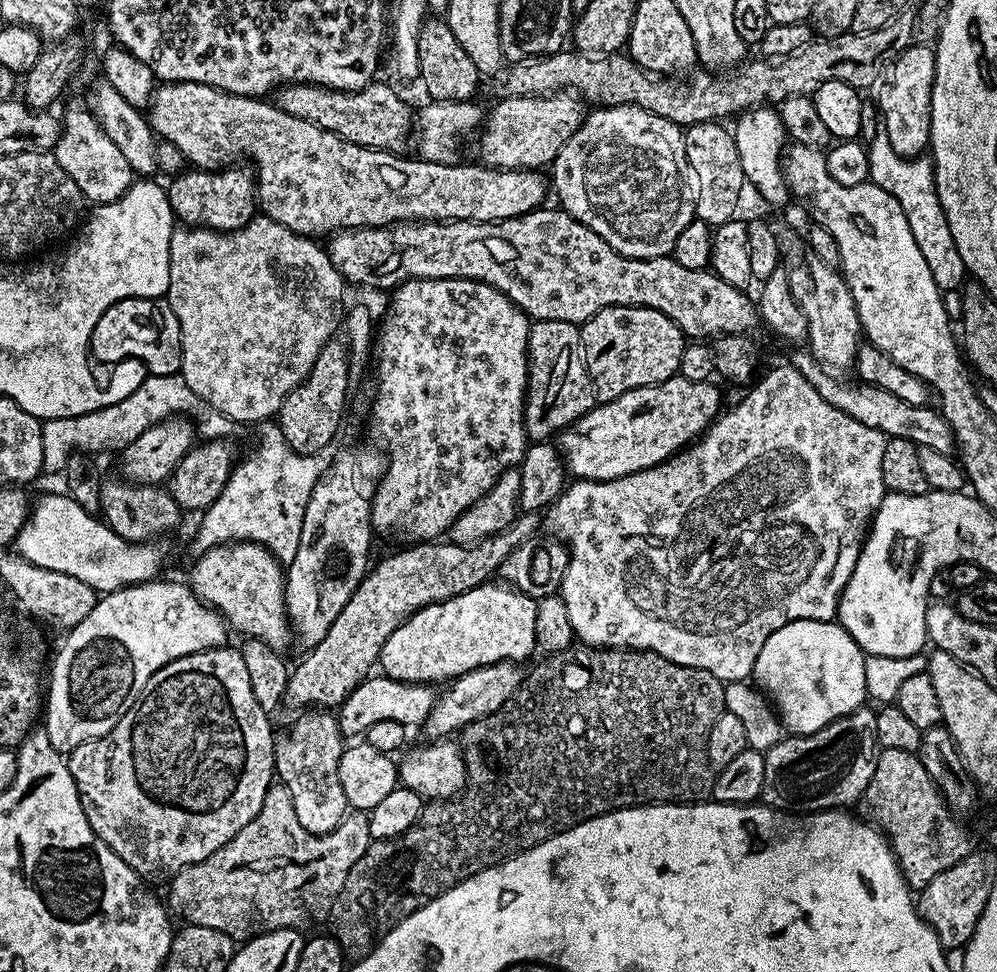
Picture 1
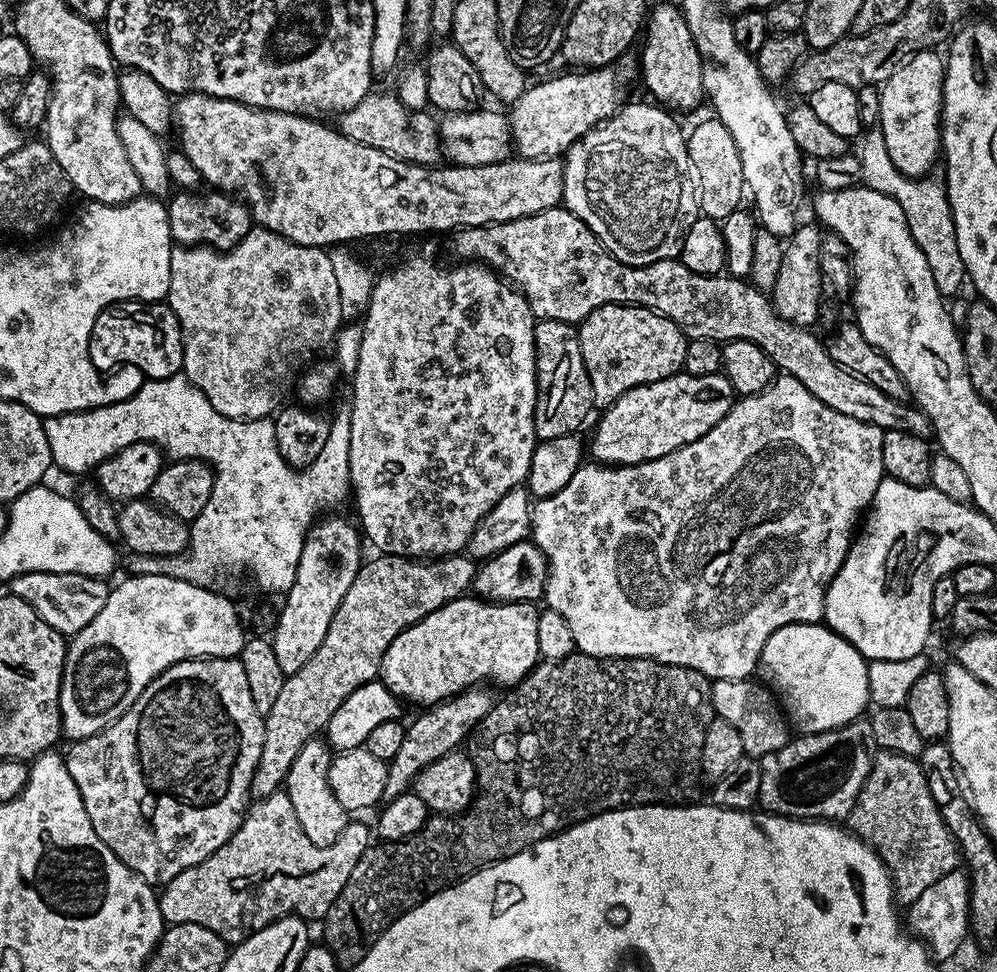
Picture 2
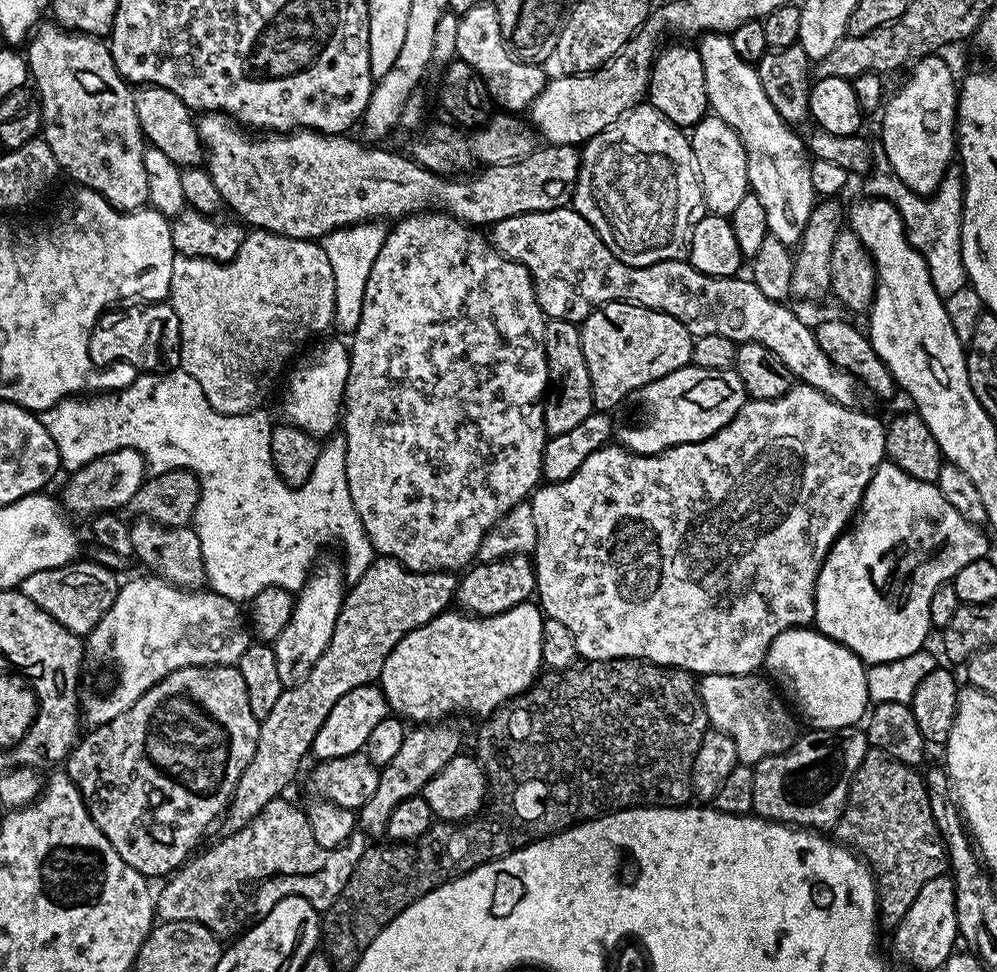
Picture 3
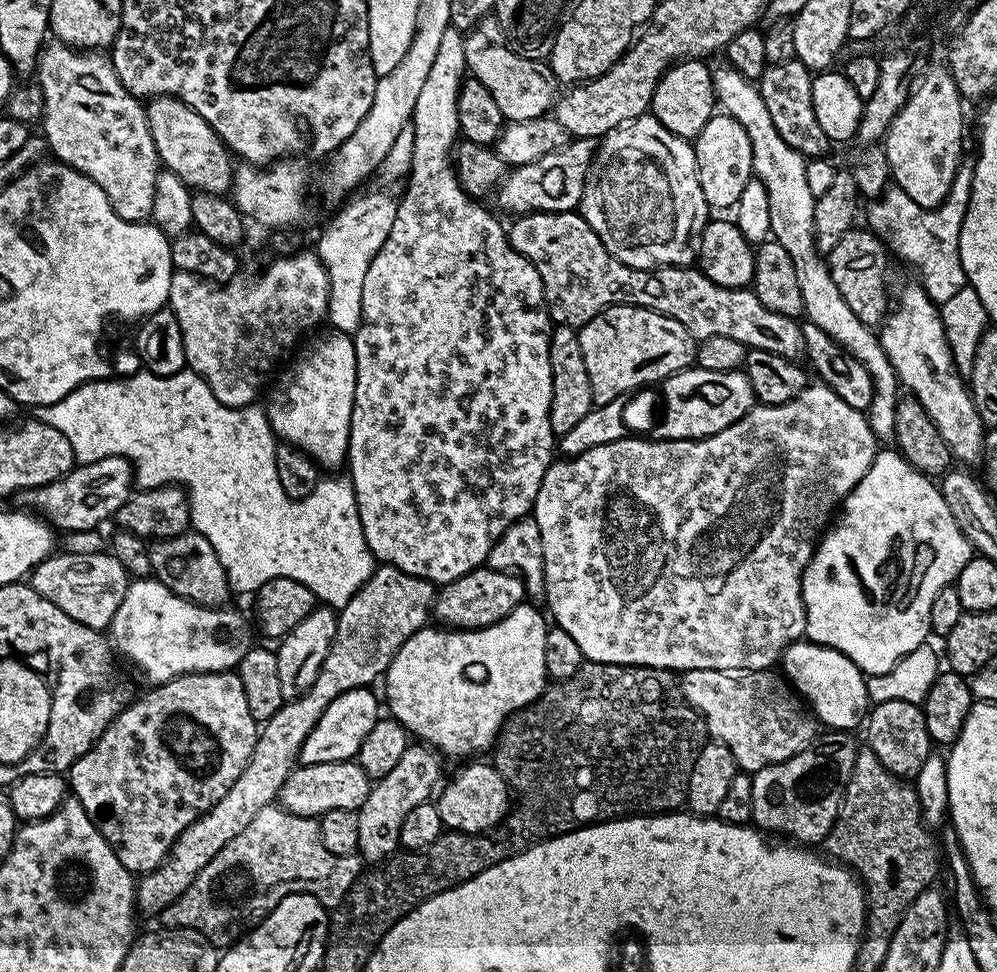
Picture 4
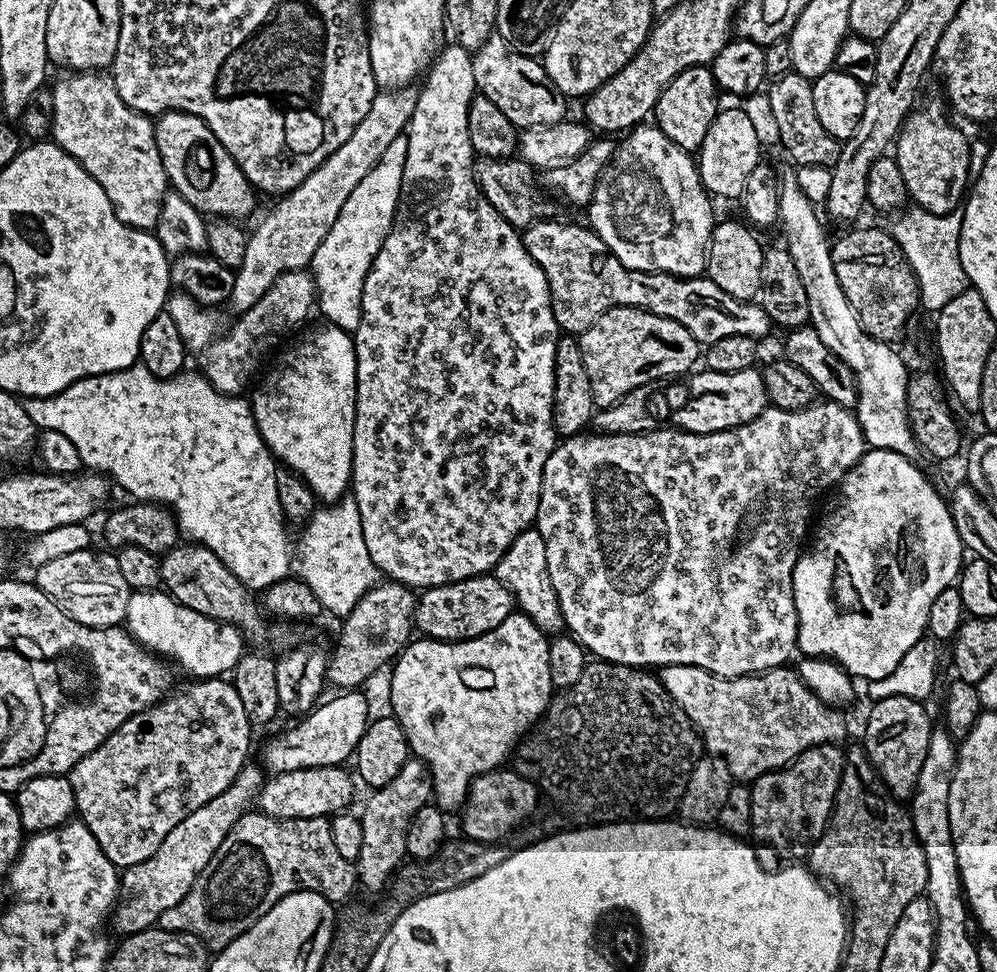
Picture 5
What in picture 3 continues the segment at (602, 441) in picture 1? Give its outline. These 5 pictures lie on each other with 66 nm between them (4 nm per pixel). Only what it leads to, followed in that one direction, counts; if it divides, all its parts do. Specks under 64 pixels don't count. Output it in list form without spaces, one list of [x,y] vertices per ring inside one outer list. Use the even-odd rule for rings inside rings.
[[[679,368],[646,387],[638,393],[640,404],[648,417],[641,424],[619,429],[618,440],[630,452],[640,456],[653,456],[679,444],[693,444],[710,438],[722,430],[742,410],[746,402],[742,380],[732,368],[726,370],[702,370]]]

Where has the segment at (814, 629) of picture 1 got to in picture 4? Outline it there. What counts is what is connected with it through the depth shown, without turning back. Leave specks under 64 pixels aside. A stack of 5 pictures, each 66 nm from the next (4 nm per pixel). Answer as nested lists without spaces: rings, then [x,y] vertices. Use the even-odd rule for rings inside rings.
[[[801,638],[784,651],[783,664],[782,672],[789,685],[825,729],[852,730],[865,719],[870,708],[868,681],[846,654]]]

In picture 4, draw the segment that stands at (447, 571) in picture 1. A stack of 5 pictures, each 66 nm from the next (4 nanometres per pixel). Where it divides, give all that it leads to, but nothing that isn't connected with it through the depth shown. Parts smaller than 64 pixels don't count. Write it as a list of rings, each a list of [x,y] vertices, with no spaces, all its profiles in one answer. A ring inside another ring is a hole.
[[[380,564],[373,571],[372,577],[360,588],[360,592],[354,594],[354,598],[350,598],[350,602],[346,602],[344,608],[339,609],[332,645],[318,670],[318,678],[314,678],[312,689],[304,692],[297,700],[287,701],[272,717],[263,721],[248,765],[242,770],[242,774],[238,774],[238,778],[234,778],[234,786],[230,786],[230,790],[226,790],[226,794],[222,794],[222,798],[214,802],[209,812],[203,812],[189,828],[182,830],[182,834],[174,842],[171,855],[164,863],[158,865],[153,872],[143,873],[139,877],[136,886],[136,906],[141,913],[144,911],[159,914],[166,906],[174,903],[190,886],[190,882],[194,882],[194,878],[204,869],[206,862],[210,862],[210,858],[214,858],[214,854],[218,854],[218,850],[222,850],[222,846],[226,846],[230,838],[242,834],[242,830],[246,830],[246,826],[254,822],[258,810],[269,807],[279,797],[282,786],[297,763],[302,742],[306,742],[310,730],[314,730],[326,706],[330,706],[330,702],[342,693],[375,685],[375,680],[377,683],[383,677],[394,654],[398,654],[402,645],[429,623],[432,601],[436,599],[436,594],[437,589],[429,580],[406,574],[392,564]]]

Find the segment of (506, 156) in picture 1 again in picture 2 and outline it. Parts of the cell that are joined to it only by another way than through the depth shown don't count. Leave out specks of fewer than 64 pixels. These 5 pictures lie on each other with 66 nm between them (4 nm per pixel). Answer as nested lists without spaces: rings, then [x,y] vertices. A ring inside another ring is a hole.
[[[625,54],[611,66],[591,70],[572,70],[569,76],[552,76],[541,84],[525,87],[524,92],[510,105],[512,142],[515,151],[525,160],[551,160],[567,153],[578,138],[582,138],[591,128],[612,119],[629,99],[628,87],[638,76],[638,60],[635,55]]]

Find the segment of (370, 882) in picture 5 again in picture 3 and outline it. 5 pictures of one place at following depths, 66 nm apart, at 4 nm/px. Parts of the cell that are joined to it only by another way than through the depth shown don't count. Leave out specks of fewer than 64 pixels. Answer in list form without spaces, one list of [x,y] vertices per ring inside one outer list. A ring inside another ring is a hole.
[[[424,722],[413,730],[405,731],[402,747],[398,749],[398,755],[384,768],[380,769],[378,787],[370,802],[366,802],[358,809],[358,824],[369,837],[383,837],[388,830],[390,816],[402,802],[406,802],[411,796],[419,796],[423,793],[426,782],[446,766],[453,758],[461,755],[460,728],[452,722]]]

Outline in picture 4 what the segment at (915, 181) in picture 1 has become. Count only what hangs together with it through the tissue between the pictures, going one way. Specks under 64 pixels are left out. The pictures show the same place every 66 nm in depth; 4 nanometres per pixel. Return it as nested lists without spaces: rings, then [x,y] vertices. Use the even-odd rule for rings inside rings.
[[[974,150],[965,151],[960,156],[950,194],[936,208],[918,206],[905,191],[895,186],[886,188],[884,195],[867,203],[869,206],[866,210],[865,225],[879,236],[886,235],[888,230],[891,251],[895,255],[898,253],[902,259],[917,268],[922,274],[921,287],[938,306],[951,299],[968,284],[965,271],[962,270],[960,236],[962,222],[969,208],[978,156],[979,153]]]

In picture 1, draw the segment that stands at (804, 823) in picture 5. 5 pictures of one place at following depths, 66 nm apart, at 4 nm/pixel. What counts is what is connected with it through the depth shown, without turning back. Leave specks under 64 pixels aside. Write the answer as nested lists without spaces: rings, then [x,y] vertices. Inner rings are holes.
[[[861,706],[814,734],[785,735],[764,753],[766,775],[760,800],[769,808],[793,814],[847,809],[863,797],[870,778],[874,778],[877,730],[876,712]]]

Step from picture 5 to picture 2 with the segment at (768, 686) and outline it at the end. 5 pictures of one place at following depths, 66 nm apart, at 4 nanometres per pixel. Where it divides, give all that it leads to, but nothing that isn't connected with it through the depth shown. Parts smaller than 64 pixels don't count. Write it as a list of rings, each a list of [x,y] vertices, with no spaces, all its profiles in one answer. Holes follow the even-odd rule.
[[[755,679],[712,681],[712,710],[719,719],[730,722],[730,726],[738,730],[742,746],[749,756],[765,756],[789,742],[790,725],[784,709],[778,706],[771,691]]]

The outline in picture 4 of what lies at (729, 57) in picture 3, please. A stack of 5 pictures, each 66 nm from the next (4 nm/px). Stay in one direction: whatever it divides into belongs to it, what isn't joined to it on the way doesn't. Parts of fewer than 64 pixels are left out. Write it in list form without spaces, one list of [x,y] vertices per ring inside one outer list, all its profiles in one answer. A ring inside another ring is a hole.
[[[727,66],[718,67],[712,73],[712,84],[716,88],[719,107],[727,115],[732,116],[750,134],[750,144],[754,154],[752,170],[755,179],[766,186],[766,194],[770,198],[770,236],[786,249],[786,254],[794,262],[794,271],[798,274],[798,286],[802,289],[804,316],[807,323],[818,326],[818,330],[826,330],[830,338],[834,338],[844,349],[870,374],[874,382],[874,398],[866,413],[870,422],[870,430],[877,441],[891,441],[895,437],[894,420],[896,418],[896,401],[898,399],[898,381],[896,371],[882,350],[879,335],[869,325],[863,324],[846,306],[846,298],[834,286],[834,278],[828,269],[827,259],[816,246],[814,230],[814,206],[816,197],[810,194],[810,185],[806,183],[806,166],[808,160],[798,150],[794,150],[782,140],[782,134],[774,130],[774,121],[770,118],[770,110],[766,110],[766,102],[760,97],[760,89],[753,81],[747,80],[738,70]]]

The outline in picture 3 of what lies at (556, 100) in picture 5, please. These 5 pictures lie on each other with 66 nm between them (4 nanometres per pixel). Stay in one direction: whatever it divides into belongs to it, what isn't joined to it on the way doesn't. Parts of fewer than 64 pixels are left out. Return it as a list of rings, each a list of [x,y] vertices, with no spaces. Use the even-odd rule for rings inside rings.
[[[482,2],[460,16],[458,22],[457,57],[465,60],[486,82],[488,93],[493,101],[500,104],[505,113],[520,114],[531,109],[532,103],[542,94],[546,83],[546,75],[539,63],[517,58],[504,41],[504,35],[498,22],[498,10],[490,2]]]

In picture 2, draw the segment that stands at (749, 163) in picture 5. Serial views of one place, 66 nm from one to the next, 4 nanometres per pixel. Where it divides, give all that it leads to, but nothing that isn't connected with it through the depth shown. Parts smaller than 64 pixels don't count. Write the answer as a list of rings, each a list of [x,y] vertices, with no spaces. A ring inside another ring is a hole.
[[[709,118],[687,133],[688,159],[692,161],[692,170],[698,181],[698,199],[703,215],[722,222],[732,212],[741,207],[740,199],[745,199],[746,189],[742,174],[742,158],[738,158],[738,146],[734,146],[734,137],[721,120]]]

